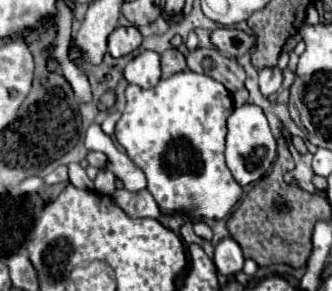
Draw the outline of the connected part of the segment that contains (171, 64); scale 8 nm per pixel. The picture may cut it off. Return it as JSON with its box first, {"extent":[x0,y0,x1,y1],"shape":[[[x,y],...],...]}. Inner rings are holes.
{"extent":[160,49,186,79],"shape":[[[168,49],[160,57],[162,57],[162,79],[172,77],[174,73],[186,71],[186,59],[178,49]]]}

